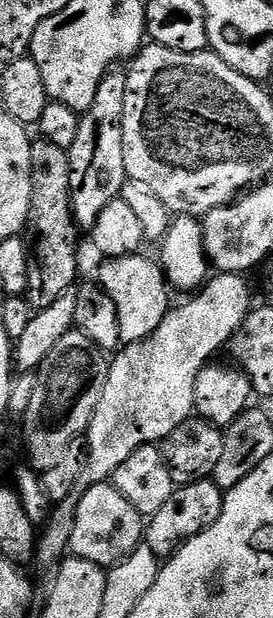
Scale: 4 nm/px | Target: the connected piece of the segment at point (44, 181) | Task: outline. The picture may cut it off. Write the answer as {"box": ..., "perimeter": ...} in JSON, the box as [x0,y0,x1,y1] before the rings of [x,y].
{"box":[26,138,80,310],"perimeter":[[[43,138],[33,139],[30,146],[32,167],[32,197],[26,229],[30,282],[26,299],[33,309],[39,310],[58,302],[62,294],[73,291],[76,271],[80,268],[80,240],[76,219],[72,213],[70,194],[70,158],[68,149],[54,146]]]}

